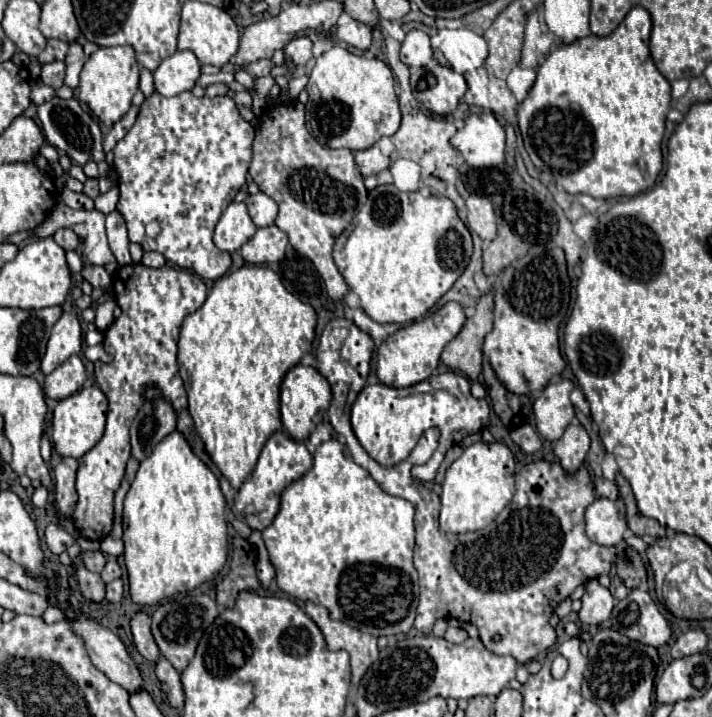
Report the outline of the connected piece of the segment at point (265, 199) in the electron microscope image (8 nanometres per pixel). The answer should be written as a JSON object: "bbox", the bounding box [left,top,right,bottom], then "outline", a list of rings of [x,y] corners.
{"bbox":[244,193,278,229],"outline":[[[256,193],[256,195],[248,195],[248,199],[244,201],[250,213],[252,223],[260,229],[260,227],[270,227],[276,219],[278,213],[278,205],[264,193]]]}

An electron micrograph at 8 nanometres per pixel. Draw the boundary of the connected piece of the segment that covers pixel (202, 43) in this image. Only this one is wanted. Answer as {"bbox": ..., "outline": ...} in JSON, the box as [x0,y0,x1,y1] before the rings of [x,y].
{"bbox":[178,1,238,67],"outline":[[[186,1],[182,7],[182,21],[180,21],[180,35],[178,35],[178,49],[192,51],[202,65],[224,67],[238,51],[238,27],[232,17],[214,5],[200,3],[200,1]]]}

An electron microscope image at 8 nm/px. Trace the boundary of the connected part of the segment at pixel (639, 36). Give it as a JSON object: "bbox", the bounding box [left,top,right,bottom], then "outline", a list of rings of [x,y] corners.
{"bbox":[518,7,670,199],"outline":[[[634,7],[606,37],[592,35],[552,51],[536,71],[536,81],[518,105],[518,125],[524,147],[536,169],[552,175],[564,191],[586,193],[598,199],[634,197],[650,189],[662,169],[662,137],[670,109],[670,83],[650,57],[652,17],[644,7]]]}

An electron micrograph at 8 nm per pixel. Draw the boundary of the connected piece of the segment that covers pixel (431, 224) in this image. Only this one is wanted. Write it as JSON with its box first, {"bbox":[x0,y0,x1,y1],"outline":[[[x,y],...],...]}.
{"bbox":[334,185,472,323],"outline":[[[380,185],[368,193],[368,201],[356,217],[356,227],[334,261],[348,287],[360,297],[362,309],[378,323],[408,323],[430,311],[454,285],[472,255],[472,237],[460,221],[456,207],[444,197],[402,193],[394,185]]]}

